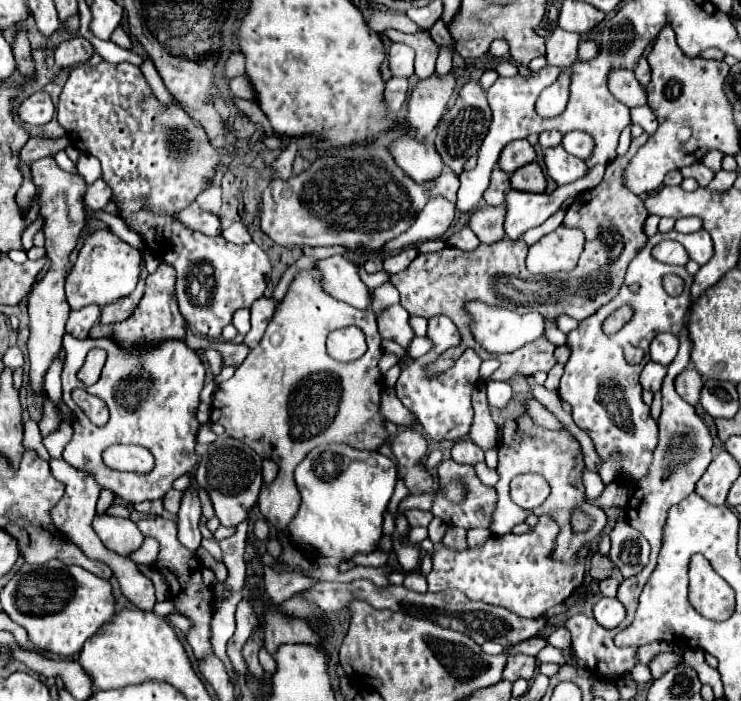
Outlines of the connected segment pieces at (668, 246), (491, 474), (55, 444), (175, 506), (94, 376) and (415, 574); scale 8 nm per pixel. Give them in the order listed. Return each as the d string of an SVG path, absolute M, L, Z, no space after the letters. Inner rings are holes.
M665 240L661 242L659 246L653 248L653 256L661 262L665 262L665 258L675 258L675 260L681 260L681 262L673 262L673 264L685 264L687 262L687 252L681 250L681 244L677 242L671 242L671 240Z
M477 464L475 470L477 470L477 474L479 474L479 478L481 478L483 484L487 484L487 486L495 486L495 484L497 484L497 478L499 478L497 470L487 468L485 464Z
M62 422L58 429L48 435L43 443L47 448L50 456L55 459L62 459L62 453L68 440L71 440L73 435L73 427L68 422Z
M169 490L169 492L165 494L165 498L163 498L163 506L165 506L165 510L175 514L175 512L179 510L181 496L183 496L183 492L179 492L179 490Z
M89 352L87 360L83 364L83 368L79 370L79 380L85 386L91 386L99 380L101 368L103 368L103 356L107 356L107 352Z
M413 570L411 574L407 574L407 576L405 576L403 586L405 586L405 588L409 588L409 590L425 592L425 590L427 590L427 580L425 580L425 576L421 574L421 570Z

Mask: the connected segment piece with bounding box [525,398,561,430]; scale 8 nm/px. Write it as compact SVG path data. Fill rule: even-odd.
M535 398L525 400L525 414L529 414L529 418L537 426L543 426L543 428L549 428L549 430L561 430L561 422Z

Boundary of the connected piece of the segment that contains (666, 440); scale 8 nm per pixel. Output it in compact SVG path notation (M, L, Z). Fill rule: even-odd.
M683 324L683 330L679 332L679 352L677 358L667 366L667 376L663 382L663 412L659 416L659 444L655 448L655 458L651 464L649 474L639 482L639 486L633 492L633 498L629 500L627 506L627 520L629 524L639 530L651 544L651 560L649 564L641 570L641 574L635 574L631 578L625 578L619 584L619 592L617 592L617 600L621 600L621 604L627 608L627 618L621 622L621 626L625 628L627 624L631 624L633 614L637 610L637 602L639 602L639 594L643 590L643 586L647 584L651 572L655 570L657 564L657 554L661 550L661 542L663 542L663 526L665 526L665 516L669 512L669 508L677 502L681 502L687 494L691 494L695 490L697 480L703 476L703 472L707 470L709 462L711 462L711 434L707 430L707 426L703 424L703 420L695 414L695 408L691 404L687 404L673 386L673 380L677 378L677 374L681 374L689 362L691 362L691 338L687 334L687 326ZM679 464L685 464L685 468L675 468Z

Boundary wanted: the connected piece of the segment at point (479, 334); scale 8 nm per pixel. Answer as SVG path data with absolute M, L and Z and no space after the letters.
M469 302L467 304L469 314L473 316L473 336L475 340L487 350L487 352L495 352L495 354L503 354L503 352L513 352L521 346L525 346L527 342L535 340L537 336L541 336L545 324L543 318L537 312L529 312L529 314L517 314L505 308L495 308L495 306L487 306L483 302Z

